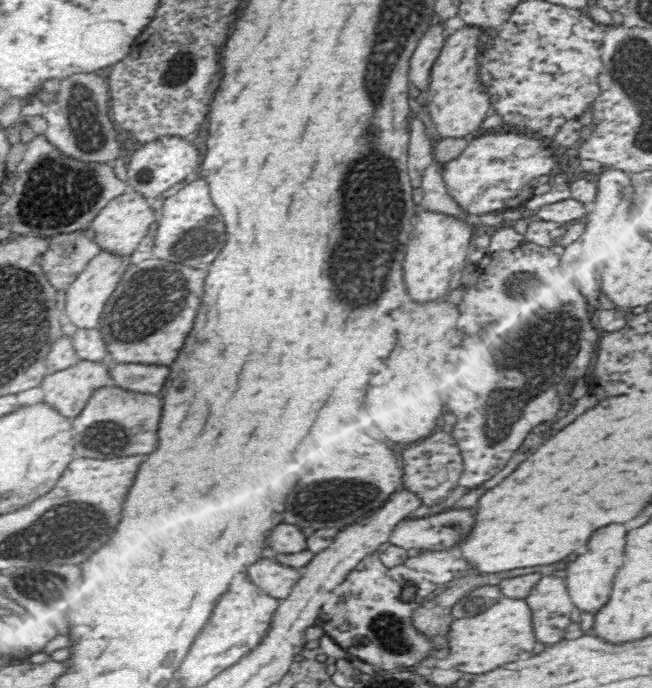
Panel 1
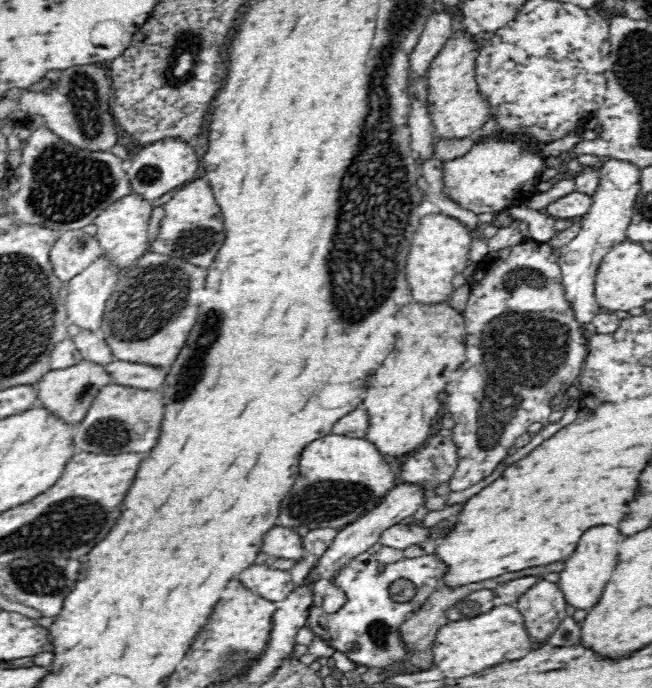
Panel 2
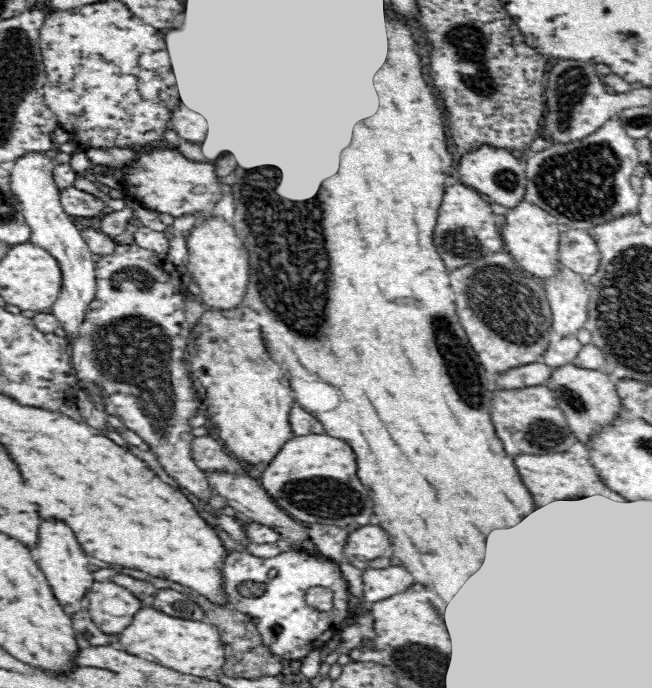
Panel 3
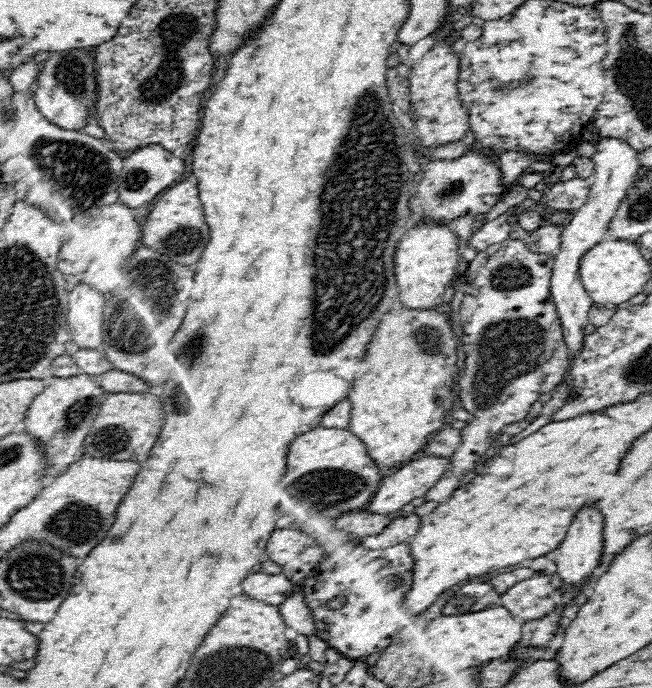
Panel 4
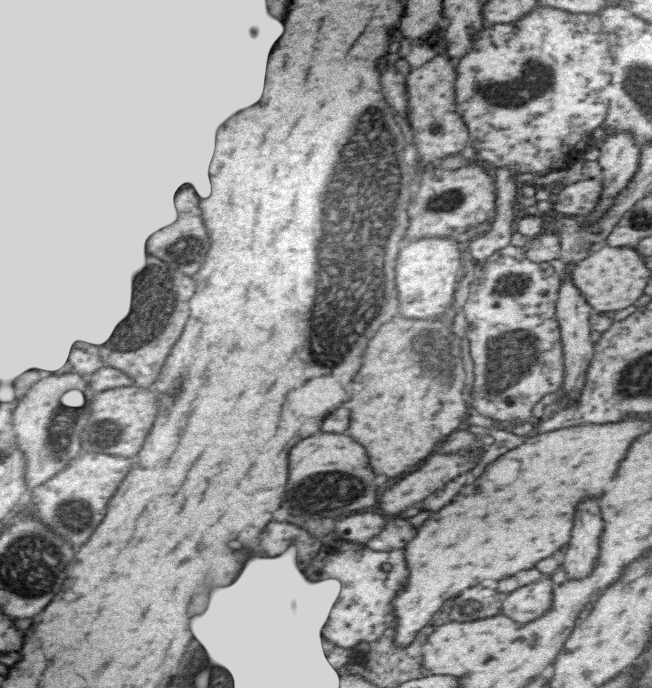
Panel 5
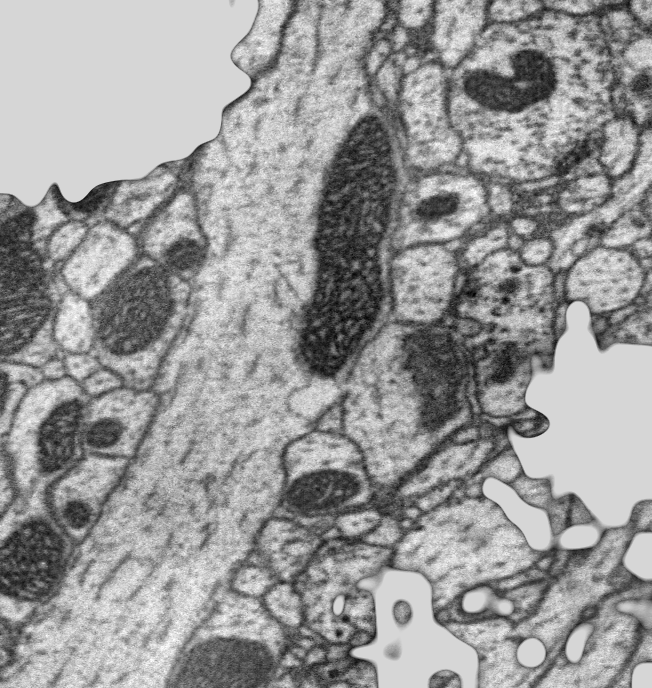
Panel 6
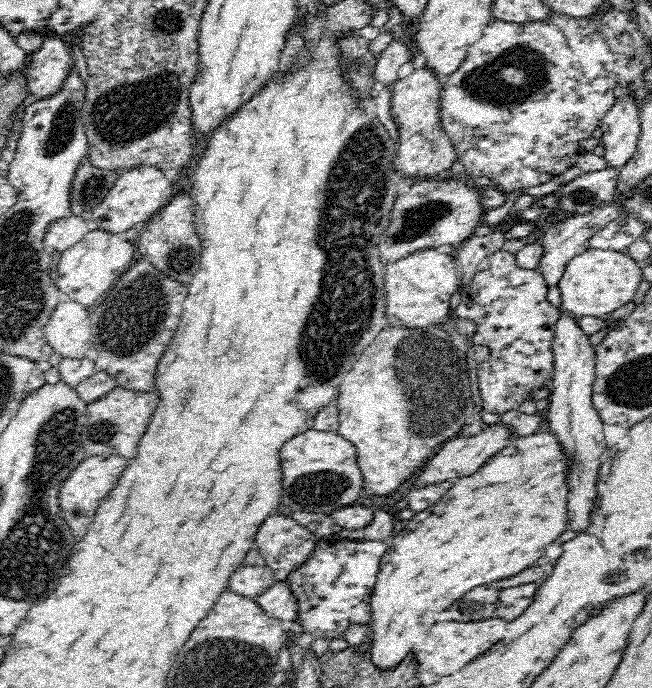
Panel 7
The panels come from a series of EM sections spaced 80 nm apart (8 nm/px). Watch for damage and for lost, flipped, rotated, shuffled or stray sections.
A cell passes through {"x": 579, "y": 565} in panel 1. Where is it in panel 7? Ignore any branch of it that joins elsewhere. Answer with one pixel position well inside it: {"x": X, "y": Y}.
{"x": 571, "y": 416}

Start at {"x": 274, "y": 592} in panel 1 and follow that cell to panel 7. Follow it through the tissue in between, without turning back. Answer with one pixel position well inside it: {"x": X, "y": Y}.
{"x": 252, "y": 581}

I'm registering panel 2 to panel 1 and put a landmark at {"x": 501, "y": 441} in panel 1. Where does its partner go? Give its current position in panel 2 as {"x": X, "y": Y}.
{"x": 495, "y": 445}

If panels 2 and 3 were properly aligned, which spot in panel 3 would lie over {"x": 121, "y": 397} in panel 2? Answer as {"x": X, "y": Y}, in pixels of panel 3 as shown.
{"x": 530, "y": 397}

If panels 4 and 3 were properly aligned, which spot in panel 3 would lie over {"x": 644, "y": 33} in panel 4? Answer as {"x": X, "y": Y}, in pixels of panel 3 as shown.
{"x": 2, "y": 39}

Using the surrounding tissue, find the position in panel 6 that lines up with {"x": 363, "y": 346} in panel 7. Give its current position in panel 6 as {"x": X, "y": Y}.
{"x": 363, "y": 346}

